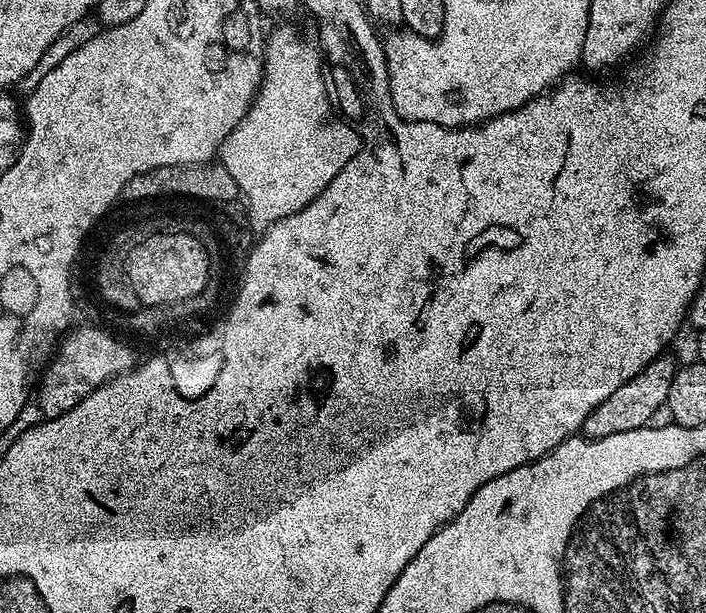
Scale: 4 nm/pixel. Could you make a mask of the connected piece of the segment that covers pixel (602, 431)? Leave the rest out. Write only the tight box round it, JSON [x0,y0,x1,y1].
[582,354,678,439]

